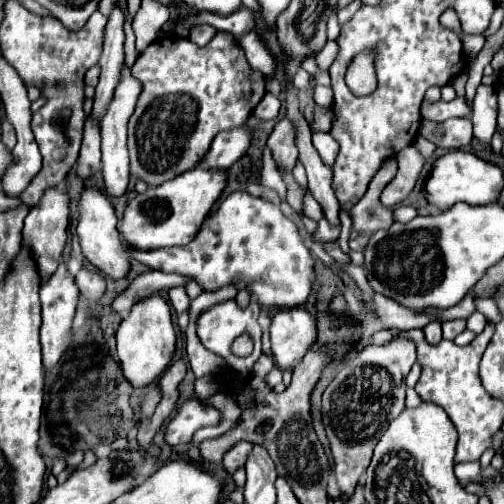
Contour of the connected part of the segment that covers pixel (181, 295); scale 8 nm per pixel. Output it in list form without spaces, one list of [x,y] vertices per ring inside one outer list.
[[[172,287],[172,289],[168,291],[168,297],[170,297],[170,303],[172,303],[172,307],[176,309],[176,313],[186,311],[188,305],[190,305],[190,299],[188,299],[184,287]]]

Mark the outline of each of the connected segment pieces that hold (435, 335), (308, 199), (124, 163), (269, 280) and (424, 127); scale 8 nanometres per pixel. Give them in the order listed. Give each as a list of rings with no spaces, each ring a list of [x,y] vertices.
[[[438,321],[428,323],[428,325],[426,325],[422,331],[424,331],[426,341],[428,341],[430,345],[438,345],[438,343],[442,341],[442,329],[440,329],[440,323],[438,323]]]
[[[306,193],[302,199],[302,215],[312,221],[320,221],[324,217],[324,213],[322,213],[318,201],[312,197],[312,193]]]
[[[128,67],[122,69],[122,81],[116,87],[112,105],[108,107],[108,113],[102,119],[102,175],[104,175],[104,187],[110,197],[122,197],[128,191],[130,183],[130,159],[126,149],[126,123],[130,115],[134,113],[134,105],[138,101],[138,95],[142,91],[140,81],[136,81]]]
[[[234,191],[222,199],[190,245],[154,251],[130,247],[130,255],[152,269],[192,277],[204,291],[216,291],[228,283],[234,283],[238,289],[250,289],[266,307],[302,305],[310,295],[314,279],[312,255],[302,243],[298,227],[276,205],[246,191]]]
[[[454,117],[444,123],[434,121],[422,121],[418,133],[426,137],[428,141],[436,143],[438,147],[456,149],[466,147],[472,141],[472,119],[470,117]]]

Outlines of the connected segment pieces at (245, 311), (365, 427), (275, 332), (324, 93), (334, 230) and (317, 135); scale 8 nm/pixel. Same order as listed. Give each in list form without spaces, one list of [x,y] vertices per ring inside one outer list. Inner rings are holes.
[[[228,299],[228,301],[224,301],[224,303],[212,305],[210,309],[202,311],[200,317],[198,317],[198,321],[196,321],[198,339],[202,341],[202,345],[204,345],[206,349],[210,349],[212,353],[224,357],[226,363],[228,363],[228,367],[230,367],[230,371],[232,371],[234,375],[240,375],[238,369],[246,369],[246,377],[248,377],[250,371],[252,371],[254,361],[262,355],[262,341],[260,341],[260,339],[262,339],[262,329],[260,329],[260,325],[258,325],[258,313],[260,313],[260,307],[258,307],[256,303],[250,303],[248,307],[240,307],[240,305],[236,303],[236,299]],[[242,333],[250,333],[252,339],[254,339],[254,351],[252,351],[252,355],[248,355],[248,357],[236,357],[236,355],[230,351],[232,341],[234,341],[238,335],[242,335]]]
[[[394,335],[390,343],[368,345],[350,359],[322,395],[322,423],[334,457],[332,475],[342,495],[352,497],[360,475],[370,465],[378,435],[386,431],[392,419],[404,411],[406,377],[416,363],[416,347],[406,337]]]
[[[304,307],[278,309],[270,323],[270,341],[280,367],[294,369],[294,363],[304,357],[316,339],[312,315]]]
[[[318,85],[314,89],[314,101],[322,107],[330,107],[333,102],[333,91],[330,86]]]
[[[322,219],[322,221],[318,223],[316,233],[312,235],[312,239],[314,239],[314,243],[326,243],[326,241],[336,239],[338,235],[340,235],[340,227],[332,227],[332,225],[328,225],[326,219]]]
[[[314,131],[312,133],[312,143],[320,155],[320,159],[324,161],[324,165],[332,167],[334,161],[336,161],[336,153],[338,153],[338,143],[334,141],[334,137],[330,133],[324,133],[324,131]]]

